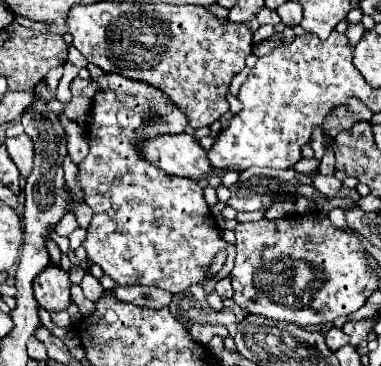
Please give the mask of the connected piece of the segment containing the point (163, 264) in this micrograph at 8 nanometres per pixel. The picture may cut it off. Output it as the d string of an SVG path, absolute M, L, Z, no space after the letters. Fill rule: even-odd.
M103 74L101 78L97 78L97 82L101 86L101 92L93 98L93 108L91 108L93 120L87 130L89 154L79 164L79 178L77 178L77 182L85 192L85 202L93 210L93 220L87 230L87 238L83 242L87 258L99 264L103 272L109 278L113 278L119 286L133 286L133 284L155 286L171 294L179 294L189 284L203 282L205 292L211 294L215 290L215 280L219 276L227 278L231 274L235 262L235 246L221 240L221 230L217 230L217 222L213 216L209 216L211 210L203 200L203 188L195 180L165 174L163 170L157 170L153 164L145 162L135 152L137 138L145 134L155 136L155 134L183 132L187 126L185 114L181 114L181 110L177 110L177 106L173 106L173 102L169 102L169 98L161 94L161 90L145 82L133 82L119 74ZM219 250L229 252L227 262L217 276L207 280L205 272Z

